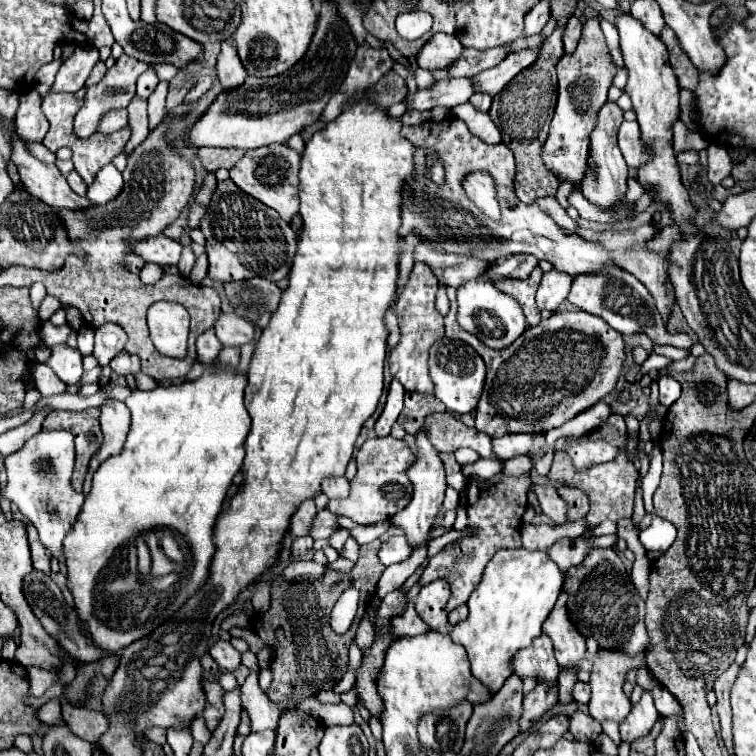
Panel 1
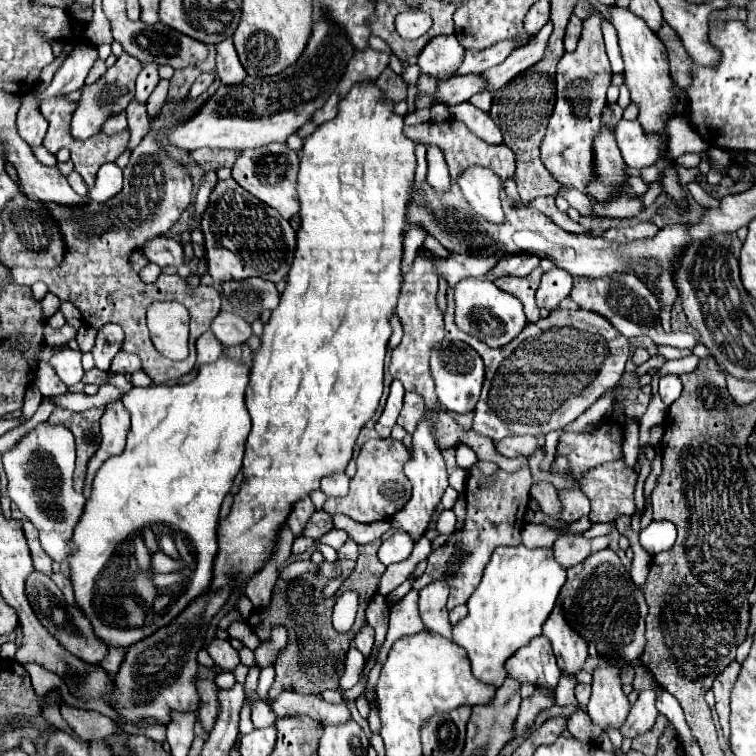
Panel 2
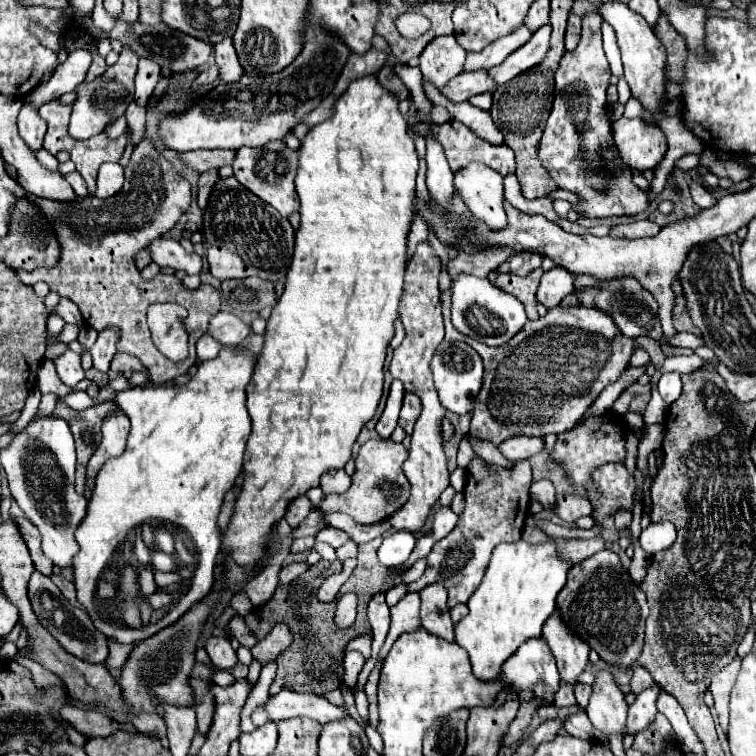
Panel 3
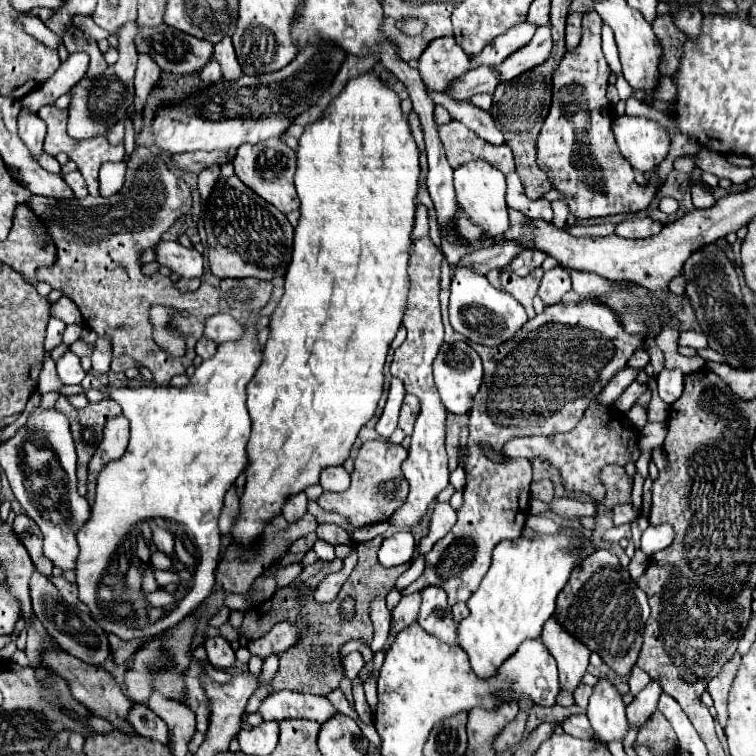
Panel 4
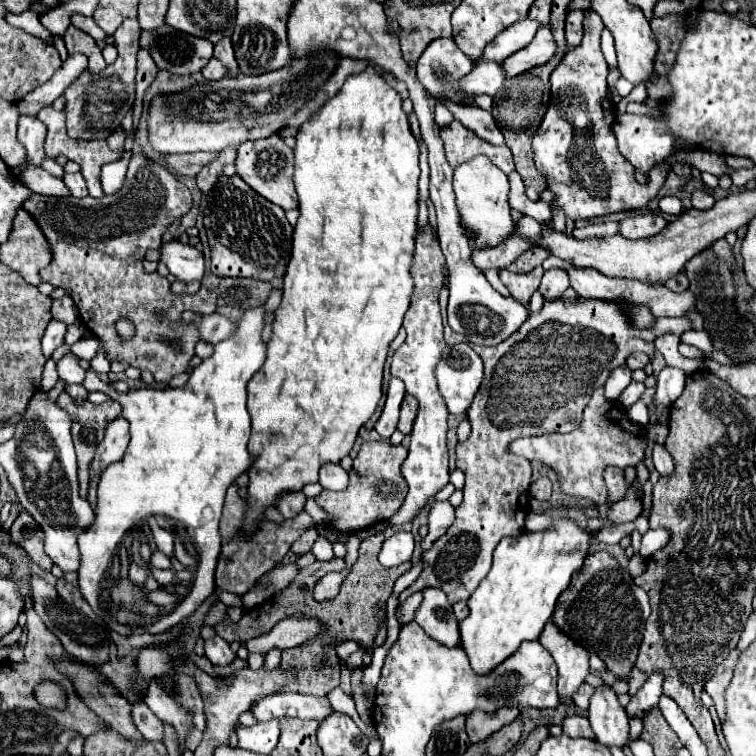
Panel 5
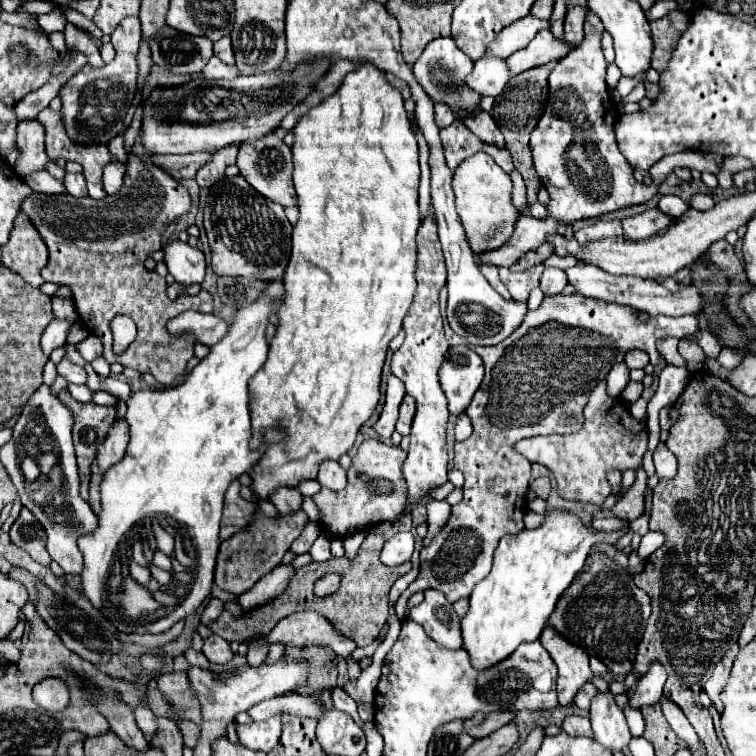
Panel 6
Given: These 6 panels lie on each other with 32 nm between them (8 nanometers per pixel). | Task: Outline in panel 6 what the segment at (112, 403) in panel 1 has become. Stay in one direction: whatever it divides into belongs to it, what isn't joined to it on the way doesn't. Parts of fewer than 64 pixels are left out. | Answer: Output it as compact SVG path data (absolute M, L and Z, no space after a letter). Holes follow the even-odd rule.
M116 420L108 434L106 434L106 440L98 446L98 452L96 452L96 458L92 462L92 478L90 478L90 506L92 510L98 514L100 512L100 480L104 476L104 472L120 462L124 458L124 452L126 452L126 446L128 446L128 440L130 440L130 434L128 434L128 422L126 420Z

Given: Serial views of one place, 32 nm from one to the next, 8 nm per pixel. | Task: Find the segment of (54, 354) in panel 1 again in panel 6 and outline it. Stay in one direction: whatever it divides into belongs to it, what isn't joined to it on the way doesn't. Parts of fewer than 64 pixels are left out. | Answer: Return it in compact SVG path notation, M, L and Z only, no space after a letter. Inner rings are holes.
M62 358L62 362L58 364L58 374L62 378L66 378L66 382L70 382L70 384L84 384L86 382L86 370L82 366L72 364L68 358Z

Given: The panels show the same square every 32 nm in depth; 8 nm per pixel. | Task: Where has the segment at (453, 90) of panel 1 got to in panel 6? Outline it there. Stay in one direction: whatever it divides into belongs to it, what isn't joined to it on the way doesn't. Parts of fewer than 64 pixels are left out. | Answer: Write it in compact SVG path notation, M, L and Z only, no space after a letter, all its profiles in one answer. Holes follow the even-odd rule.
M482 56L480 60L474 62L472 76L468 76L468 80L464 80L464 84L482 96L494 98L506 88L508 80L510 80L510 72L508 72L508 66L504 60Z

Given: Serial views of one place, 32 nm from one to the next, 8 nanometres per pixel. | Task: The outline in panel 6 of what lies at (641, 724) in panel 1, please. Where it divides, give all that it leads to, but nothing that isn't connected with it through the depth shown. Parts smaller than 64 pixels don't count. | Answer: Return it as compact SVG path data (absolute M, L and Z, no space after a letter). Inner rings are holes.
M652 664L652 668L642 676L636 692L630 698L630 706L640 710L644 706L652 706L658 704L662 698L662 688L664 688L664 680L666 680L666 672L664 666L660 664Z

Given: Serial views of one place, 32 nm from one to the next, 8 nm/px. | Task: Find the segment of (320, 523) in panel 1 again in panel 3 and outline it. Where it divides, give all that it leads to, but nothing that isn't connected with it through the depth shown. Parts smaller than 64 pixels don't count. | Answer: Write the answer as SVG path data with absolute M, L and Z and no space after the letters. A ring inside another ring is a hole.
M314 510L306 520L304 520L304 524L298 528L298 530L294 530L292 534L294 534L294 538L304 538L304 536L316 536L322 528L326 528L328 524L324 522L324 514L320 512L320 510Z

